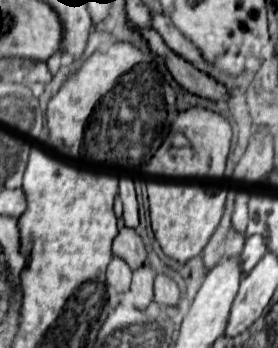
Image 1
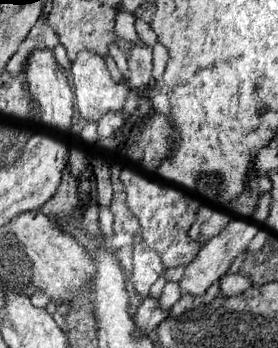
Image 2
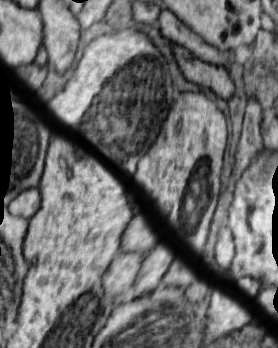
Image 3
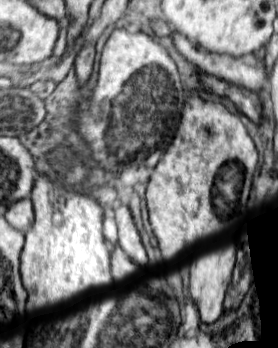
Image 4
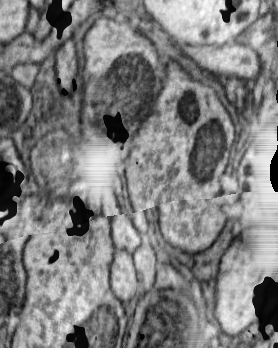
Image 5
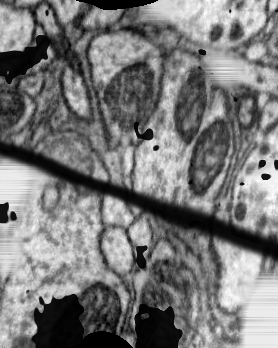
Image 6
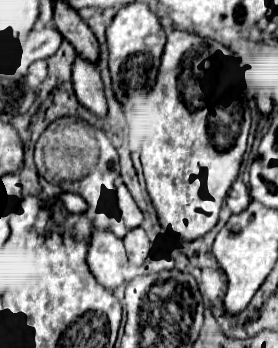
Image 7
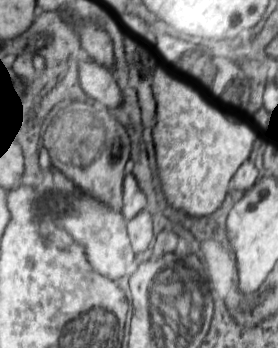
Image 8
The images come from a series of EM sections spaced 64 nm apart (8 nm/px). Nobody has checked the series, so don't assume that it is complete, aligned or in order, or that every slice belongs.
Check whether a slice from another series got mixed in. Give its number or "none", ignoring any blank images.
2

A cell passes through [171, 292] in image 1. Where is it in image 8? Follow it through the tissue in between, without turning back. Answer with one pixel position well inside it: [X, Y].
[166, 243]

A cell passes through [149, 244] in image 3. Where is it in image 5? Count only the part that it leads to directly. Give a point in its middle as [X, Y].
[124, 235]

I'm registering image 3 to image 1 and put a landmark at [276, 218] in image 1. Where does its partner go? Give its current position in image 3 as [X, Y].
[261, 264]

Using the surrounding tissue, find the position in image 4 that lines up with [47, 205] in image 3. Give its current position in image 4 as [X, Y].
[41, 225]

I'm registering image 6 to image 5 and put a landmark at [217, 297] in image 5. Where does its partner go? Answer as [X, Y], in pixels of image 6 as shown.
[209, 281]

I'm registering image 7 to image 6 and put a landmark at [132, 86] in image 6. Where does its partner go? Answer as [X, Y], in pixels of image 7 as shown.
[139, 69]

